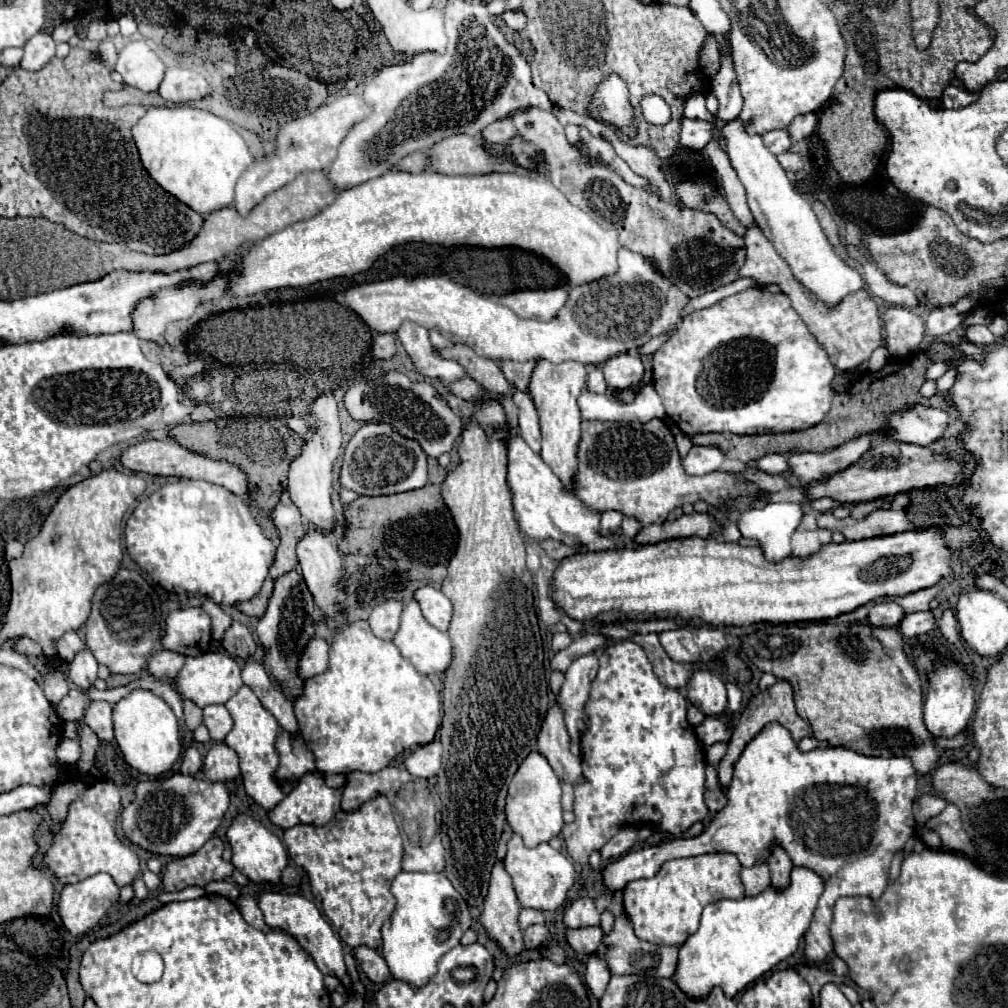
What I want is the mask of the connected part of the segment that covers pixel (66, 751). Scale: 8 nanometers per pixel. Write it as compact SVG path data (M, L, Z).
M63 738L59 742L59 748L55 752L55 760L57 764L63 764L63 766L71 766L79 760L81 756L81 748L79 748L79 742L77 740L69 740L69 738Z

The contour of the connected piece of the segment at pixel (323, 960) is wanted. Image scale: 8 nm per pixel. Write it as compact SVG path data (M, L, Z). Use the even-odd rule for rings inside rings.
M265 892L263 896L259 896L257 904L259 904L259 908L263 912L263 918L265 918L265 922L269 926L277 926L277 928L287 930L309 952L309 956L315 960L317 968L323 974L337 976L341 980L341 984L345 986L347 994L351 996L351 992L353 992L353 980L347 974L347 968L345 968L345 962L343 962L343 946L341 946L339 938L333 934L333 928L327 924L327 920L321 916L319 908L311 900L307 900L301 894Z

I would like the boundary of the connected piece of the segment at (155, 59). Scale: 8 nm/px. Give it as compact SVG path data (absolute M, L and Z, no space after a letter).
M145 42L127 44L119 54L115 70L123 76L127 86L143 92L157 92L165 76L161 58Z

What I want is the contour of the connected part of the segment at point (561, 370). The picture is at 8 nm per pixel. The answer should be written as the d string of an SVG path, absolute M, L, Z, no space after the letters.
M539 360L529 384L529 394L535 402L541 420L541 434L543 434L541 458L553 468L553 472L559 476L567 492L573 492L575 472L577 472L577 448L581 440L581 430L579 430L581 414L577 406L577 396L585 388L585 382L587 382L587 370L585 364L581 362L553 364L549 360Z

